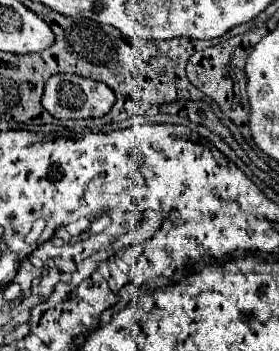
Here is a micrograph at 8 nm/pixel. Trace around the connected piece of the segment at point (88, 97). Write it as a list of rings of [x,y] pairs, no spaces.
[[[58,73],[48,79],[48,85],[44,87],[42,105],[56,119],[88,119],[106,115],[112,109],[114,99],[114,91],[100,81],[92,81],[74,73]]]

